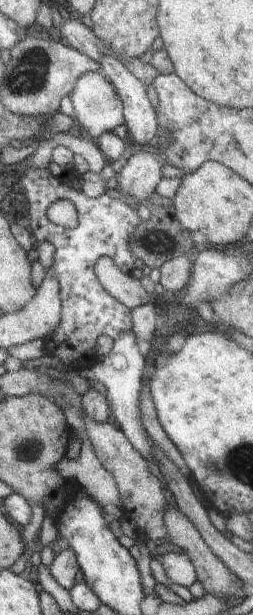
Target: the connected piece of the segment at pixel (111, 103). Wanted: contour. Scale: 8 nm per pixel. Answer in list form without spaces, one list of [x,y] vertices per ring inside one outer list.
[[[88,72],[75,85],[75,90],[71,93],[70,99],[75,110],[75,120],[83,130],[86,137],[97,140],[101,133],[112,132],[117,128],[117,117],[121,117],[121,99],[117,99],[113,87],[105,81],[99,72]]]

